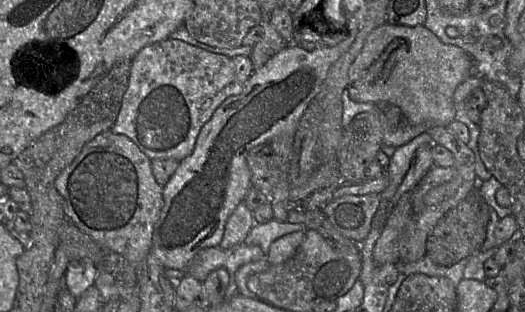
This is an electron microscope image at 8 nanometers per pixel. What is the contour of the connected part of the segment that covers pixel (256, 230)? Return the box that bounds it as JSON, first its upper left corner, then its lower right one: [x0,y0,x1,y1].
[244,218,304,255]

